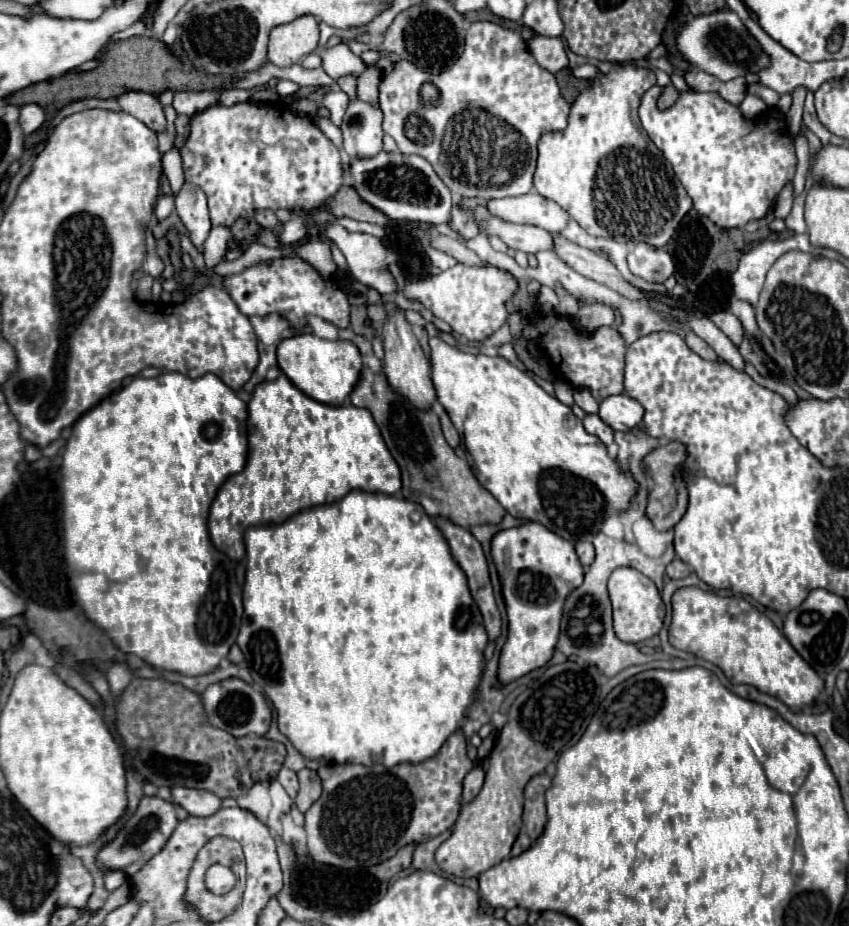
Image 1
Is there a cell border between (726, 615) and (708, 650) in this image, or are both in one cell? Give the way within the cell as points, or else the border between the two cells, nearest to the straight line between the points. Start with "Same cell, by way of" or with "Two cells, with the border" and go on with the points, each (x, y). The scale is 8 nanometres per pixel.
Same cell, by way of (715, 633)

